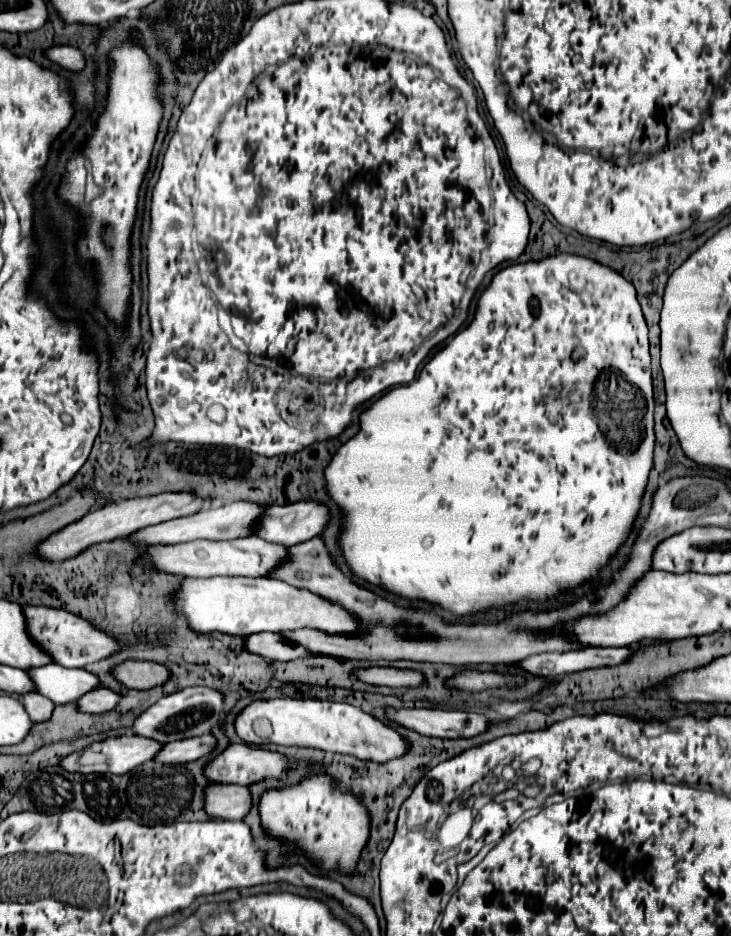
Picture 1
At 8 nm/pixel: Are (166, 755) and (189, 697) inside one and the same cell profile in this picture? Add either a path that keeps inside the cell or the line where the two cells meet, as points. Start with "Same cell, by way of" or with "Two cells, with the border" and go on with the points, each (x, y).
Two cells, with the border (163, 745), (168, 744), (168, 742), (183, 740), (184, 738), (198, 737), (210, 733)

